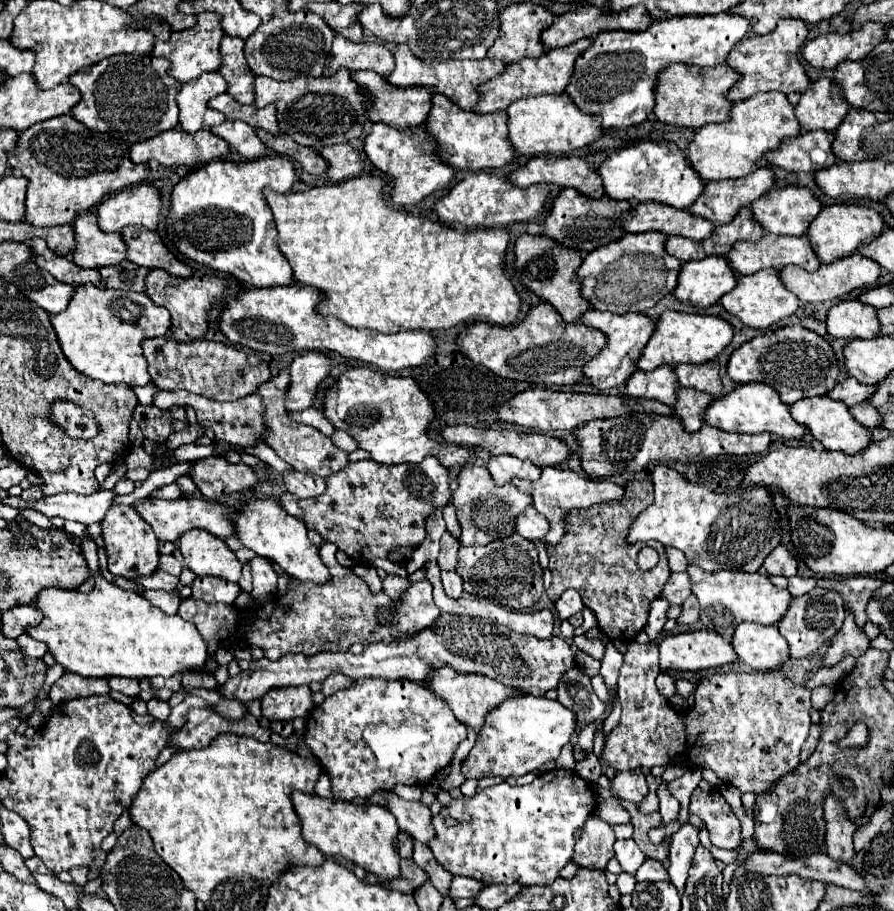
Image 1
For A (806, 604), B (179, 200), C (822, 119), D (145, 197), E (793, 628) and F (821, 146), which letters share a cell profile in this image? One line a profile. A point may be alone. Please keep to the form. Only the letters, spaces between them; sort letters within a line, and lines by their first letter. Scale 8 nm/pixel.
A E
B
C
D
F

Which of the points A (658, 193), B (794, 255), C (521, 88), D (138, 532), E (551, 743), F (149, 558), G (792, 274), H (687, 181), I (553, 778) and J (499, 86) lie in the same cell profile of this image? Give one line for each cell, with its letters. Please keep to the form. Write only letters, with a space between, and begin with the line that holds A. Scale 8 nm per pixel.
A H
B
C J
D F
E
G
I

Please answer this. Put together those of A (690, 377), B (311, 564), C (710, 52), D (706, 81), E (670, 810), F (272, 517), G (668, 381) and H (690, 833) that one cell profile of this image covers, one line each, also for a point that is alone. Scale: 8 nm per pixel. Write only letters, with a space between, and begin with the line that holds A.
A
B F
C
D
E
G
H

